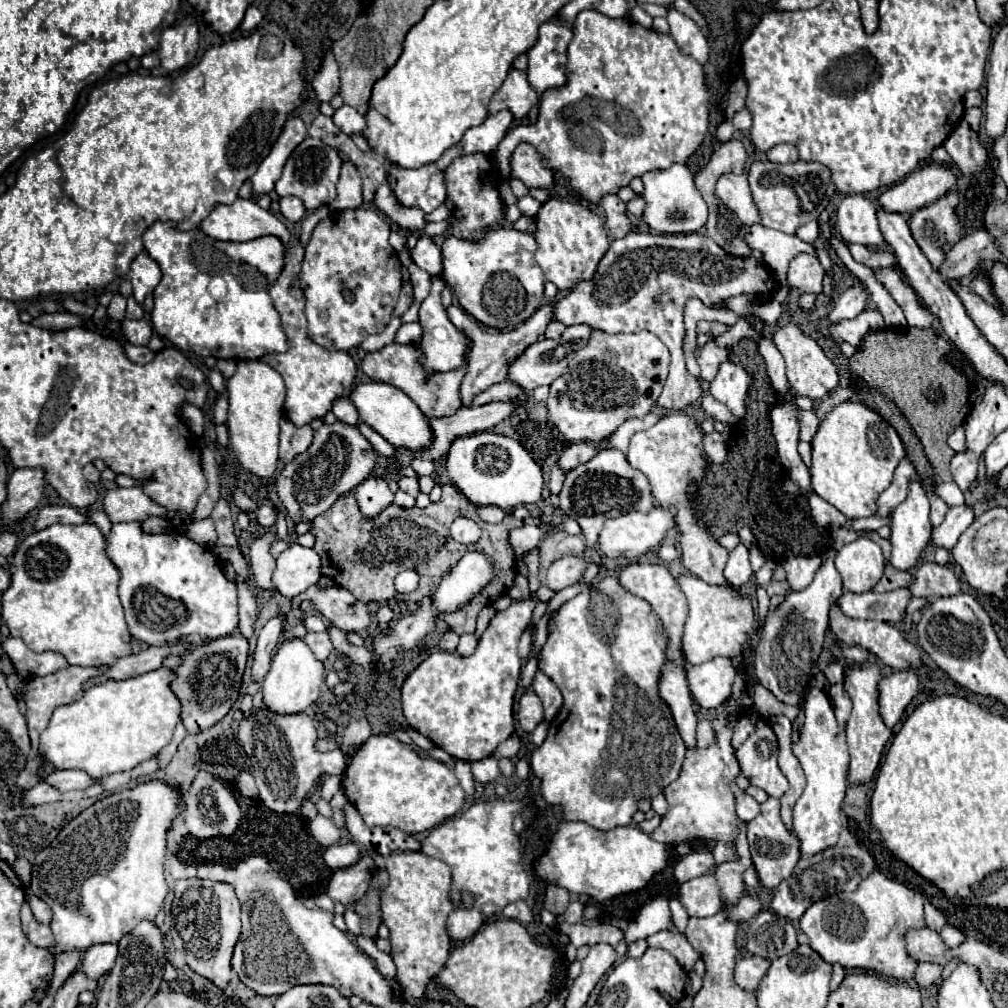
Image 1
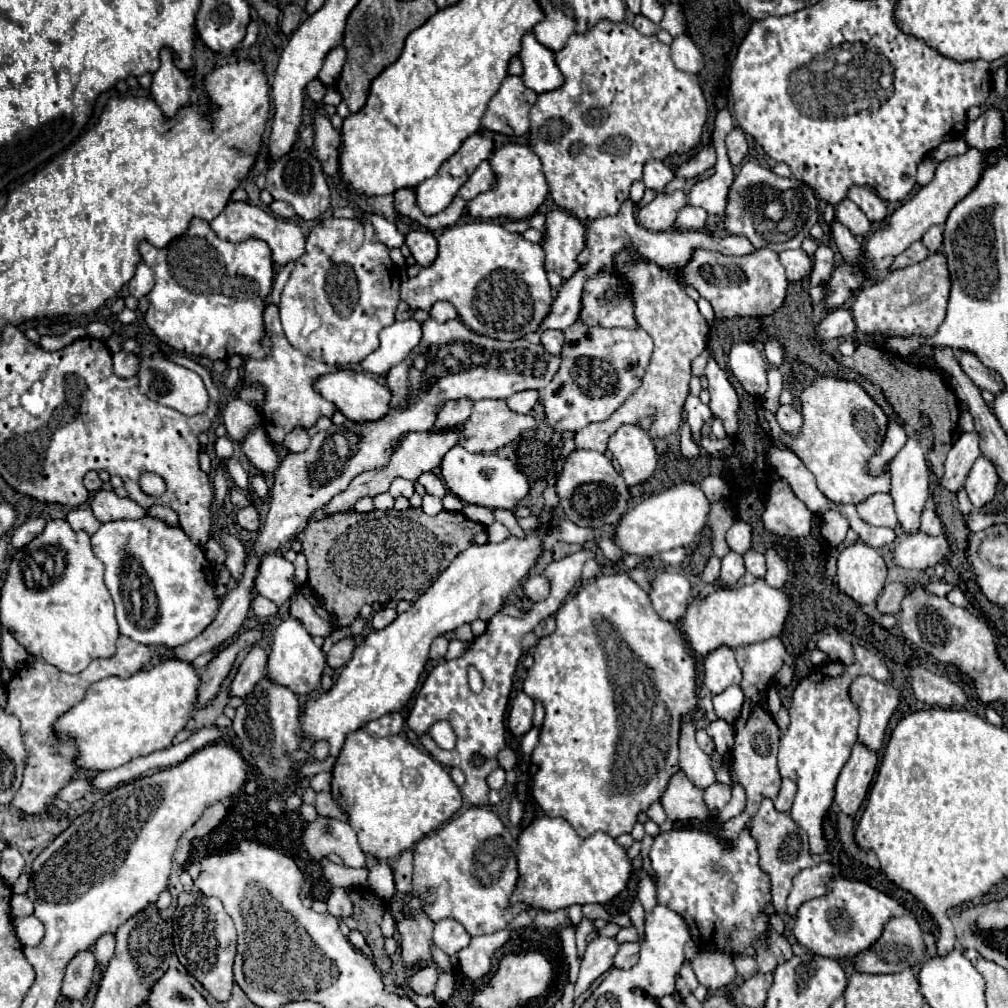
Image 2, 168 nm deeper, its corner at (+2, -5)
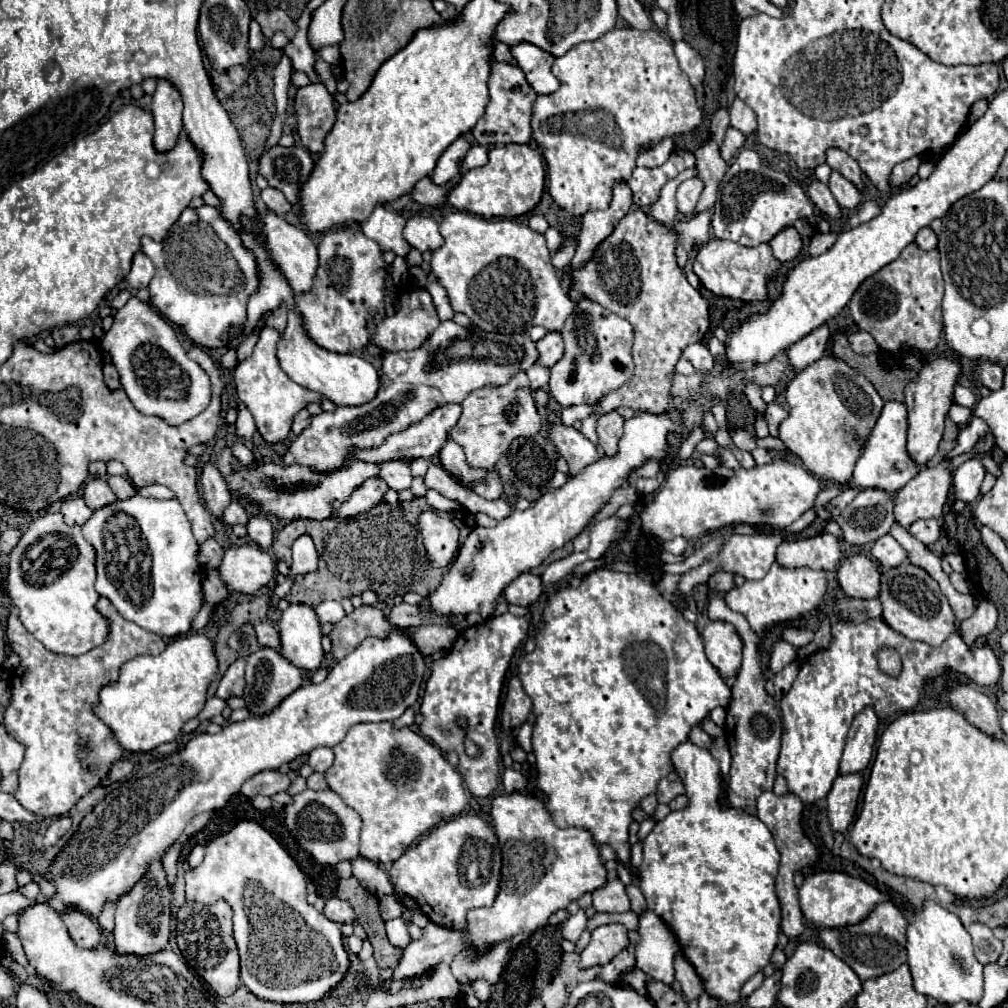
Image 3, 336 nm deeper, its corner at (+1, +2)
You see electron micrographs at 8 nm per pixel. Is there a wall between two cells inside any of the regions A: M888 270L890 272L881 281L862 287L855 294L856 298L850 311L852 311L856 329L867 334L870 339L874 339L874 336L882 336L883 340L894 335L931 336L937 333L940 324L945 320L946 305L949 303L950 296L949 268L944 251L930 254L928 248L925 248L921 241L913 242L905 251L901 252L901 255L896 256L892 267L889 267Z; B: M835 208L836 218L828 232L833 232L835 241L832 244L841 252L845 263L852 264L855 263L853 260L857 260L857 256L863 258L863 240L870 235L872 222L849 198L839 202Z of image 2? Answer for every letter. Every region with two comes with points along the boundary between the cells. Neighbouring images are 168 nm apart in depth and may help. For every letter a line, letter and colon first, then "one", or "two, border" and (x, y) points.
A: two, border (930, 254), (917, 263), (912, 263), (890, 272)
B: two, border (835, 220), (843, 224), (862, 240)

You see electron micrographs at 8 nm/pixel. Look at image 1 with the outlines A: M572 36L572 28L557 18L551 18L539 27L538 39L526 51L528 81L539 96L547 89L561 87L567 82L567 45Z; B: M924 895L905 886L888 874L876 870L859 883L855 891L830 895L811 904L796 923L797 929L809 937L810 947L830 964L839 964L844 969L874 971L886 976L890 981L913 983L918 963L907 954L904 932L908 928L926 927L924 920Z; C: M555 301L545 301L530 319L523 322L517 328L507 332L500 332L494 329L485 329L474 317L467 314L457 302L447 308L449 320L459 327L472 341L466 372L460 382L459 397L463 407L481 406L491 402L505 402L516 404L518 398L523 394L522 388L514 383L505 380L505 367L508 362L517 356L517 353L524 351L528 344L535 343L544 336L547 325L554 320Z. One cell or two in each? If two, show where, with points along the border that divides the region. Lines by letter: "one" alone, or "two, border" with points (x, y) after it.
A: one
B: one
C: two, border (504, 378), (501, 382), (489, 386), (478, 394), (471, 402), (472, 405)

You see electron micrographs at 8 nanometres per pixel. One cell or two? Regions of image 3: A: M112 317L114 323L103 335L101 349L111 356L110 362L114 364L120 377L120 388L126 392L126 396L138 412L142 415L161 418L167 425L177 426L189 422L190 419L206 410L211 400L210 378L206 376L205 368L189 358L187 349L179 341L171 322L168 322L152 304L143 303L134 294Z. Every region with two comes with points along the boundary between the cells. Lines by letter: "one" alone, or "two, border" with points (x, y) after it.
A: one

